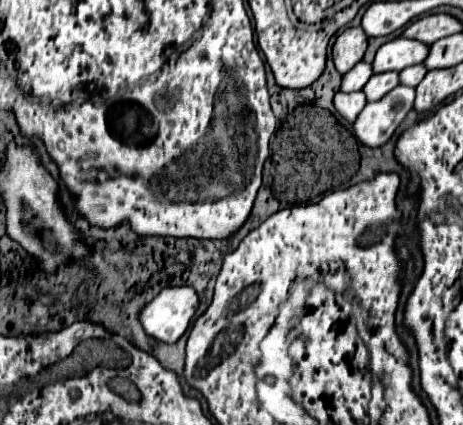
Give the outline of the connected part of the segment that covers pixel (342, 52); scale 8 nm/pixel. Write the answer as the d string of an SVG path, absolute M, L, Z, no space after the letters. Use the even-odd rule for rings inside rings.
M354 26L344 28L338 34L332 48L336 70L340 74L346 74L354 66L354 62L360 62L366 52L366 44L368 44L368 36L364 34L362 28L354 28Z

